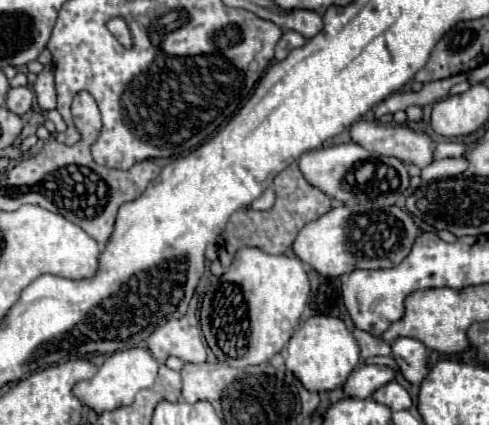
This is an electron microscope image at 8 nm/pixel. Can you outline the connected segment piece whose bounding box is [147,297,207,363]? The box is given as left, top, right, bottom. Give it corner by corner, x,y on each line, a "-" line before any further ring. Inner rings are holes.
197,297
191,301
191,309
183,319
167,321
147,337
147,347
157,361
165,363
169,355
175,355
187,363
203,363
207,359
207,347
201,339
195,305

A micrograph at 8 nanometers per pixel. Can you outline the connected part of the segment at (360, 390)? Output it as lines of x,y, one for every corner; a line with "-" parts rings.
363,365
349,375
343,391
349,397
367,399
373,391
377,391
381,385
387,385
391,379
395,379
393,369
385,365

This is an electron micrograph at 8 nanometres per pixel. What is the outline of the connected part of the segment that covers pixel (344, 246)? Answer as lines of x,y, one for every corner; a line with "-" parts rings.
361,203
355,209
341,205
305,225
293,243
293,251
321,277
341,277
355,269
397,267
409,255
421,233
411,215
397,205

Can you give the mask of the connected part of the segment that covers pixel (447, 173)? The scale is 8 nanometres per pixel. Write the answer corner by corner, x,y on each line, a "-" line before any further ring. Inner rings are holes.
449,157
441,161
433,161
427,167
421,169
423,181
437,181
437,179
449,179
461,175
469,167
469,161
465,157

